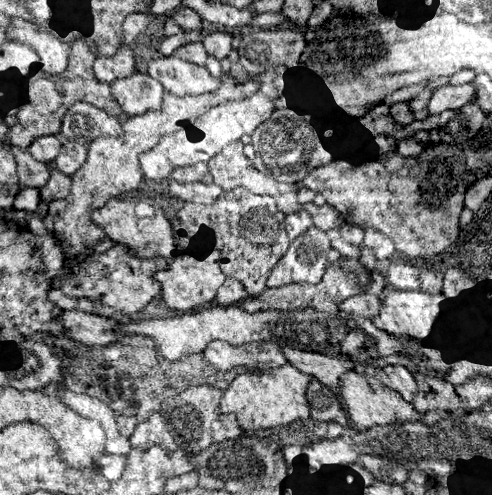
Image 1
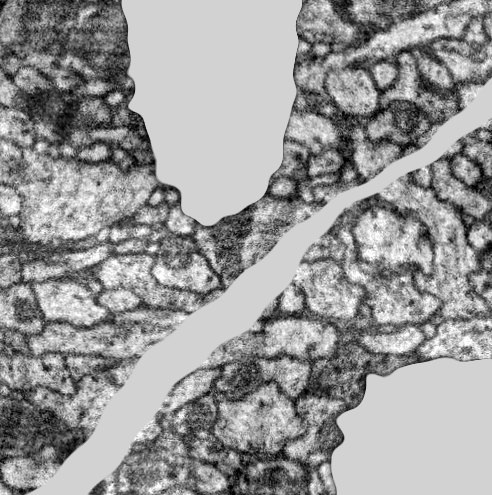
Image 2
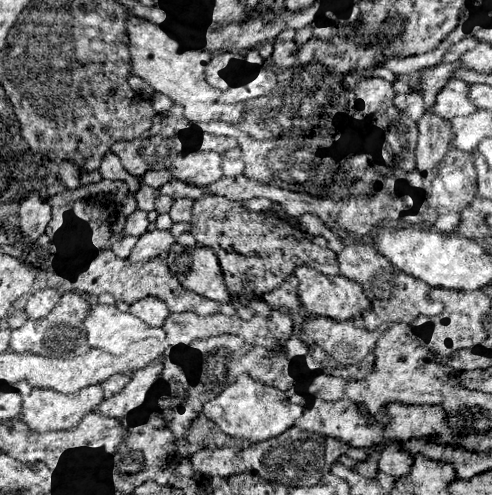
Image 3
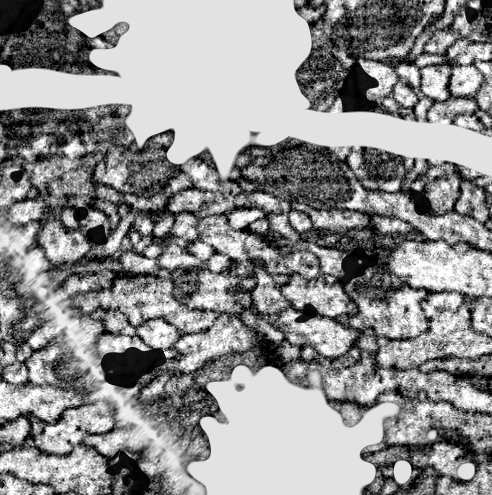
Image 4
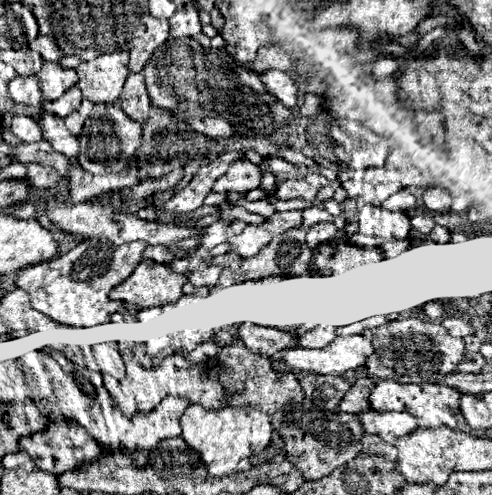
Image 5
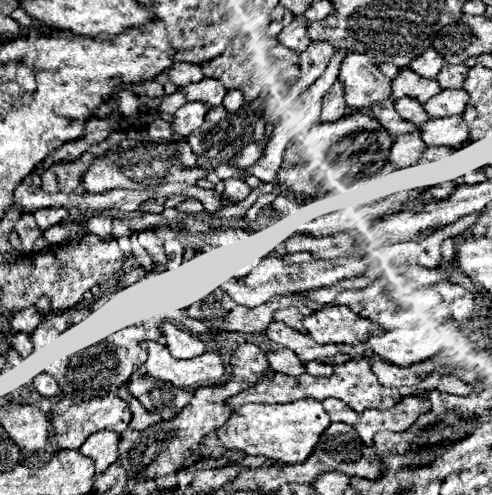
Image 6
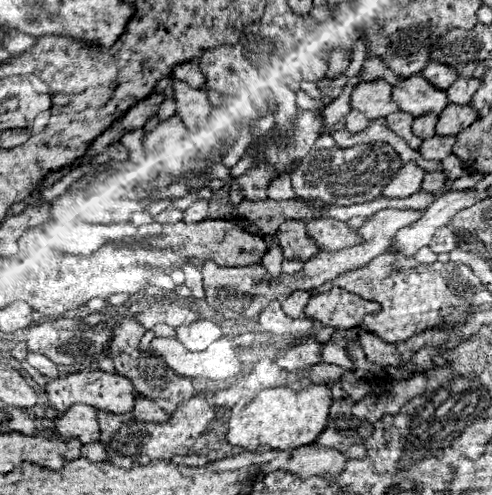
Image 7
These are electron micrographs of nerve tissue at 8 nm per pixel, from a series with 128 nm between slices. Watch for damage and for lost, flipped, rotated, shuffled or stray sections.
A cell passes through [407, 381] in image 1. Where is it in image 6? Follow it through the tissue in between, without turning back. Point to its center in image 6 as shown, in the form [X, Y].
[141, 419]

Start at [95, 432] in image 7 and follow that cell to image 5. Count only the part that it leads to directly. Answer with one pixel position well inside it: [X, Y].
[388, 424]

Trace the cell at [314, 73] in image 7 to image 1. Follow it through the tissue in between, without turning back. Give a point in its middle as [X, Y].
[217, 46]

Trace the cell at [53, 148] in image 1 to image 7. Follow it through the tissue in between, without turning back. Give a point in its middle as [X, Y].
[434, 182]

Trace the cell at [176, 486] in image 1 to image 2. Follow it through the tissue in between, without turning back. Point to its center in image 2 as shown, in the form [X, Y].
[315, 494]

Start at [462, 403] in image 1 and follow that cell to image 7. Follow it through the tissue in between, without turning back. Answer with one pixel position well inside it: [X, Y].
[106, 392]

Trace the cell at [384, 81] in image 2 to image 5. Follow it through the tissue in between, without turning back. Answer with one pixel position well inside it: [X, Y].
[71, 100]

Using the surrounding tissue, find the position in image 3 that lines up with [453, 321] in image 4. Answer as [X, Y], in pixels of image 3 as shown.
[468, 319]

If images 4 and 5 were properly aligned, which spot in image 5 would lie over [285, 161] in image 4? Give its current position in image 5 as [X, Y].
[189, 127]

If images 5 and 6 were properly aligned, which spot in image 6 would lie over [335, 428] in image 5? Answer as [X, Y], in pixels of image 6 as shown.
[154, 441]

